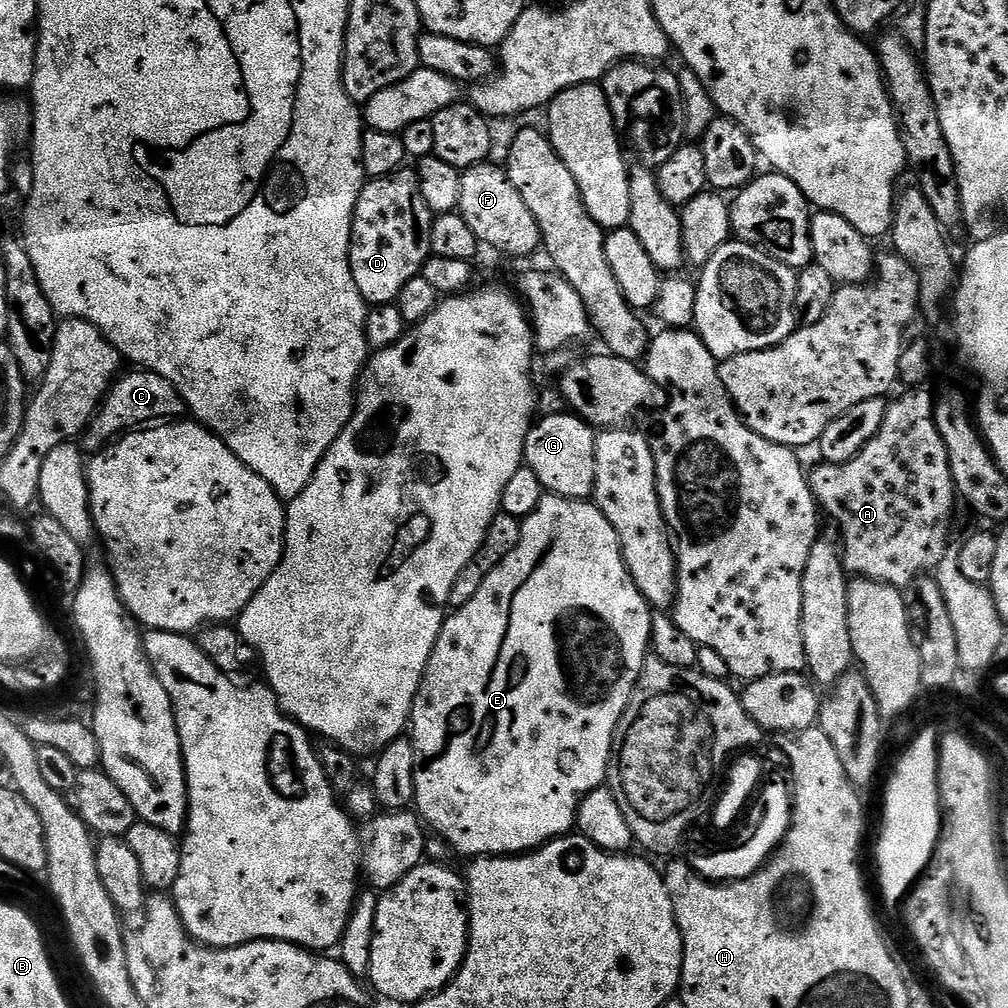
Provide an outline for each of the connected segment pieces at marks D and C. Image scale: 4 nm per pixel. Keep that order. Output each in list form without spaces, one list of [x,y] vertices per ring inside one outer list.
[[[405,166],[399,172],[392,172],[377,180],[369,179],[360,191],[356,209],[352,215],[352,241],[350,242],[350,270],[354,274],[354,282],[358,282],[358,290],[364,301],[371,305],[390,304],[400,296],[402,286],[410,282],[410,278],[421,275],[424,264],[432,255],[430,246],[430,230],[434,213],[426,206],[426,198],[418,195],[416,173]]]
[[[147,370],[125,371],[108,389],[99,408],[96,409],[83,437],[82,448],[85,453],[95,454],[109,447],[121,436],[138,432],[158,424],[175,421],[185,415],[186,405],[179,390],[157,372]]]

